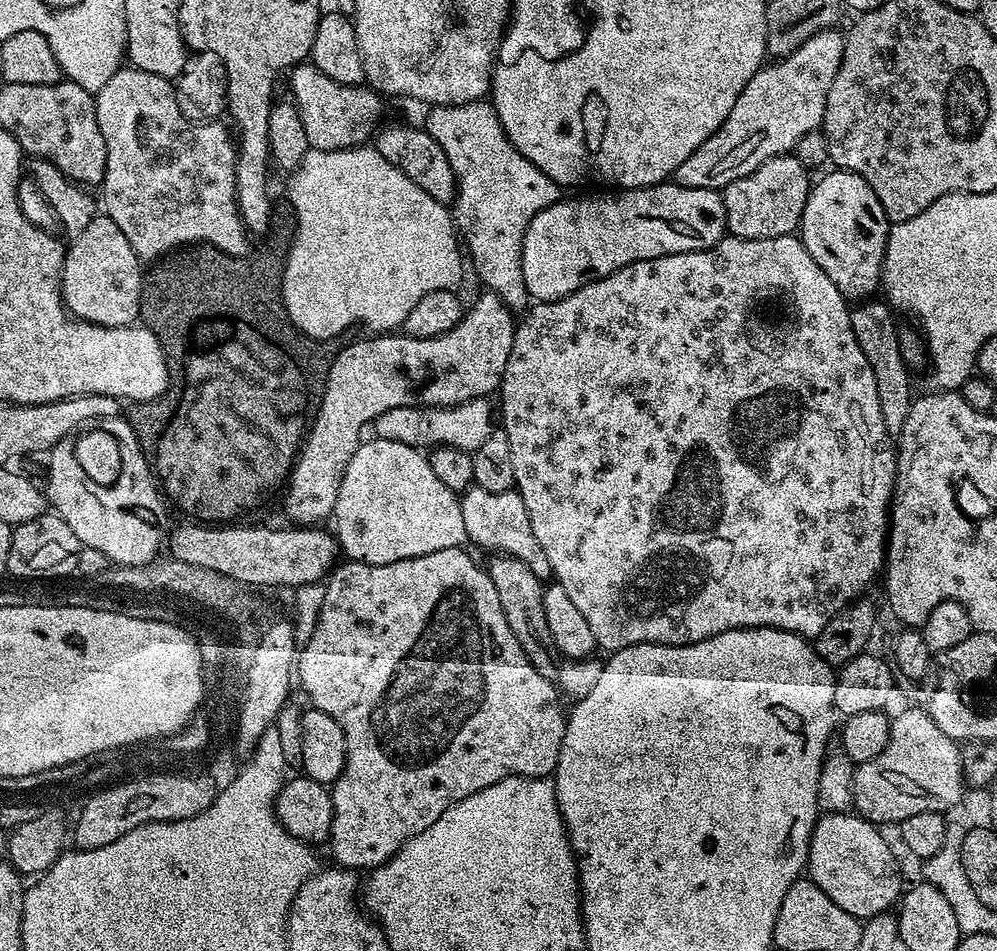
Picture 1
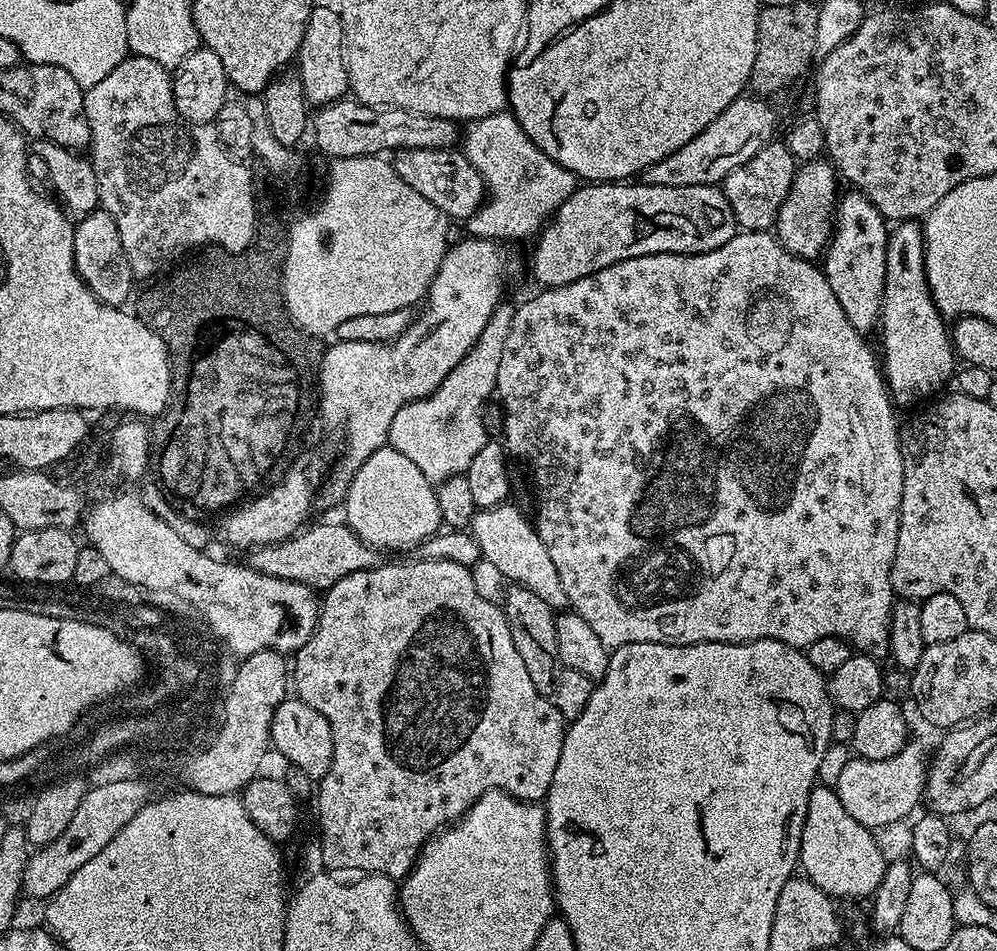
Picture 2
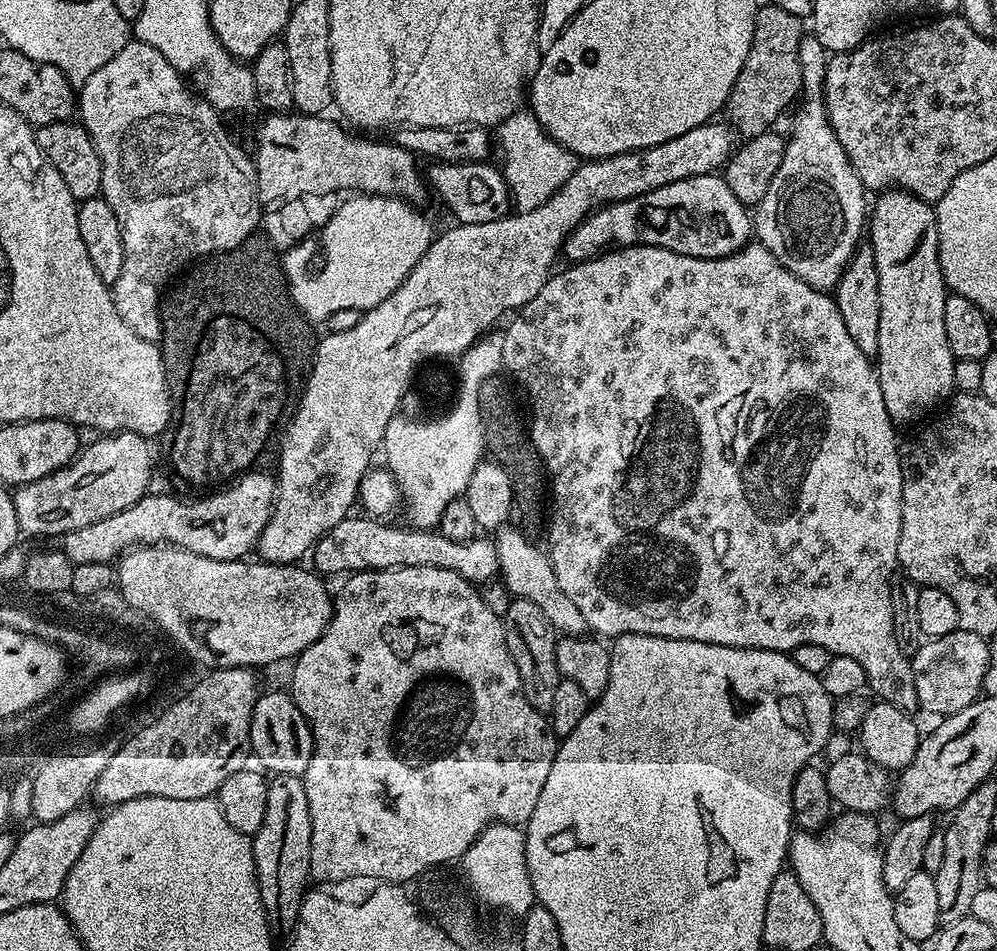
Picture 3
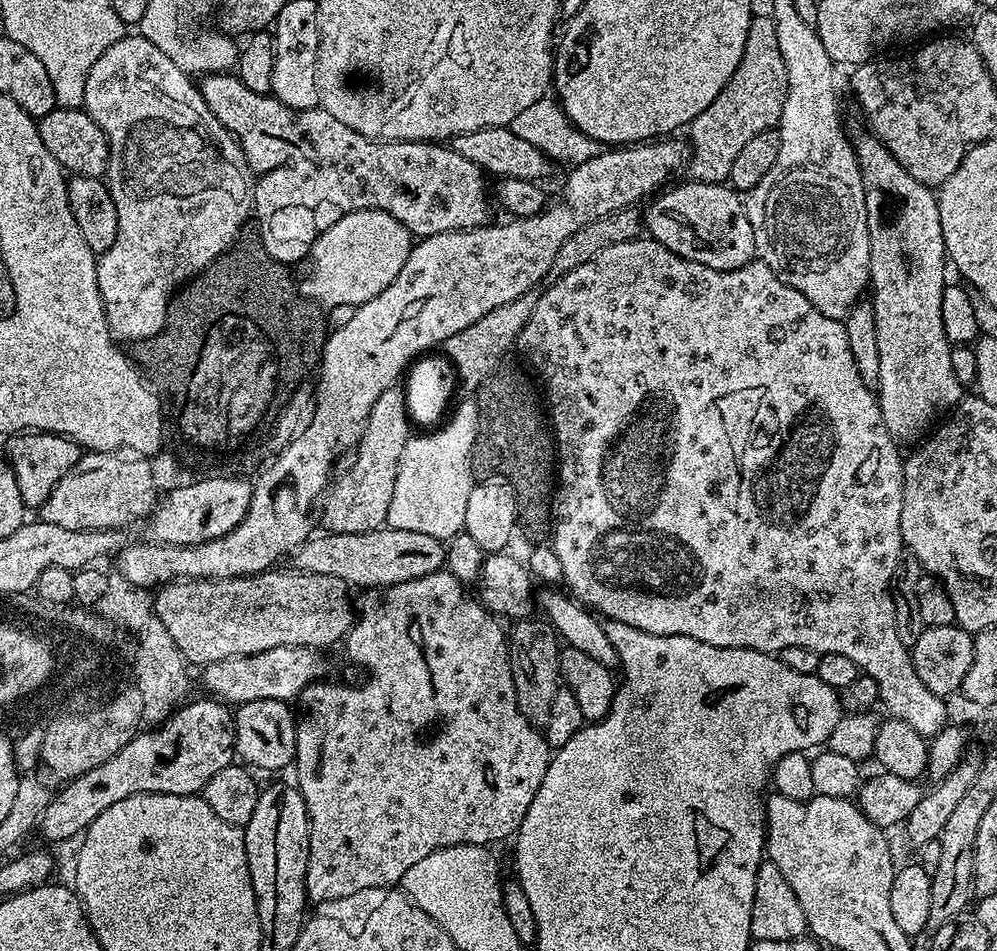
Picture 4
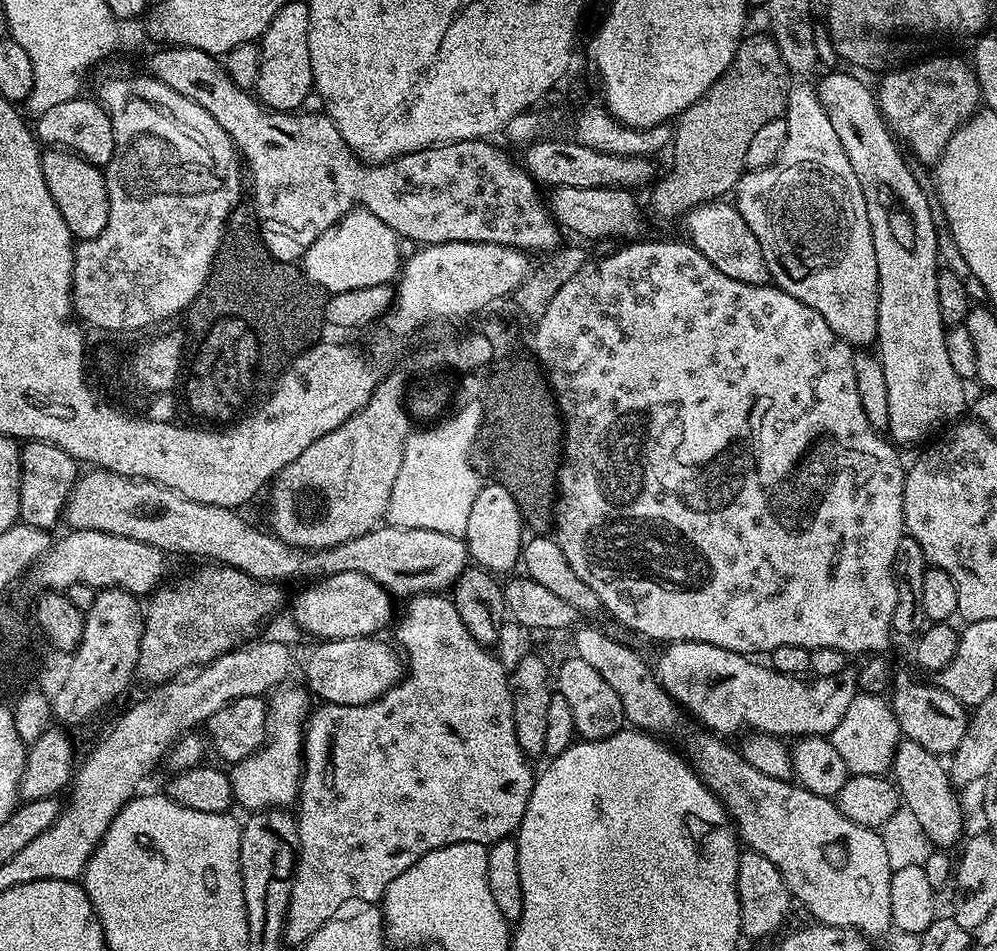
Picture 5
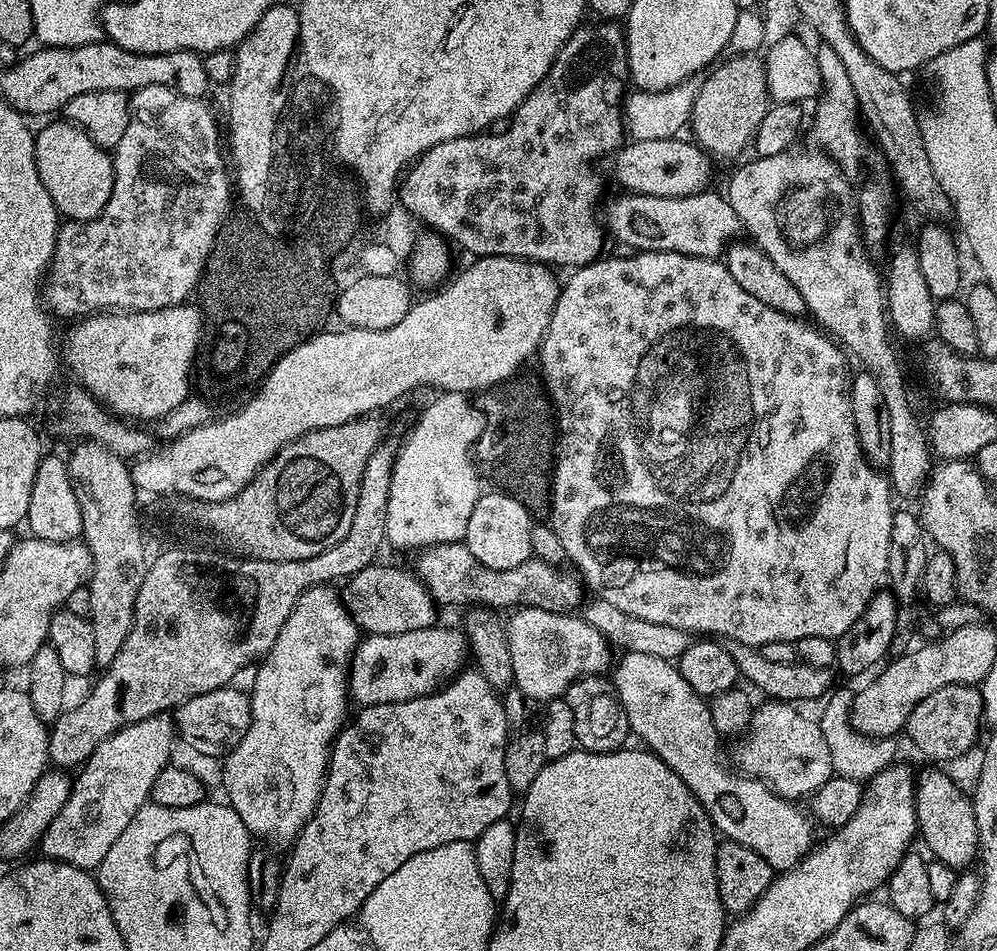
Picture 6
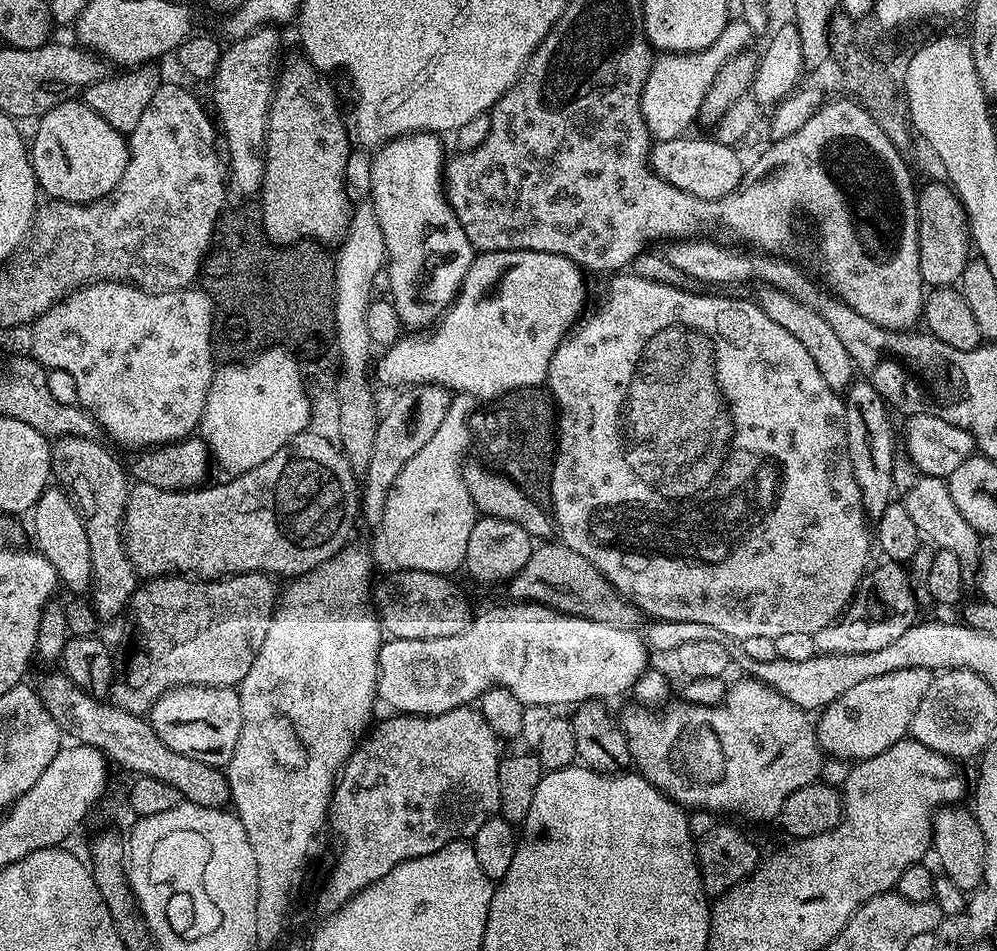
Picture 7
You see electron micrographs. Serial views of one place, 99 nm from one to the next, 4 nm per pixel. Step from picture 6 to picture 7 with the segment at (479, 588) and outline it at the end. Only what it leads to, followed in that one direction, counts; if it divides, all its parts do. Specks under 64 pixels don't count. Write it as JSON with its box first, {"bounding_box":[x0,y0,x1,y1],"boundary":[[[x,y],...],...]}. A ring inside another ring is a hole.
{"bounding_box":[506,542,641,628],"boundary":[[[552,542],[543,543],[546,544],[544,546],[537,545],[527,559],[526,566],[507,583],[506,589],[513,601],[545,604],[569,616],[585,617],[590,621],[620,627],[634,628],[641,623],[640,609],[625,599],[588,559],[562,542],[548,543]]]}

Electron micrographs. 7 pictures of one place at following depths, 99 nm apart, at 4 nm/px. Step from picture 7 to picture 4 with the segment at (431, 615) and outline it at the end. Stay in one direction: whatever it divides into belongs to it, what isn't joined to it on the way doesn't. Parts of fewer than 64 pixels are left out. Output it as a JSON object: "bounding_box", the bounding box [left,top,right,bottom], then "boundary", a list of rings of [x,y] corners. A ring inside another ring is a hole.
{"bounding_box":[154,570,354,666],"boundary":[[[269,570],[266,572],[258,572],[255,576],[235,576],[229,580],[178,580],[170,584],[163,585],[155,593],[154,613],[162,622],[162,626],[166,626],[171,638],[174,640],[178,650],[184,655],[189,665],[205,666],[213,664],[219,660],[226,658],[238,658],[239,656],[249,656],[250,654],[262,654],[262,650],[274,650],[274,646],[298,646],[299,648],[314,648],[317,650],[328,650],[331,644],[339,645],[344,637],[348,634],[354,619],[354,604],[350,599],[348,601],[348,593],[350,588],[347,584],[338,578],[330,577],[325,574],[314,574],[304,571],[291,570],[292,572],[276,572],[280,570]]]}

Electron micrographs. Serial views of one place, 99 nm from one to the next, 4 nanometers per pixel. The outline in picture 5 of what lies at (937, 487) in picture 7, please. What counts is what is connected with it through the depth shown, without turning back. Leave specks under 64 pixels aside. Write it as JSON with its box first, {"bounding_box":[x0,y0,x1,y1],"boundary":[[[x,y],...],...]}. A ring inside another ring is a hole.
{"bounding_box":[734,83,878,350],"boundary":[[[793,83],[788,89],[788,106],[786,109],[786,119],[788,122],[788,137],[782,146],[776,161],[768,168],[757,168],[745,171],[734,189],[734,203],[736,209],[746,218],[746,226],[754,230],[754,238],[758,238],[758,246],[762,246],[762,254],[766,258],[768,275],[771,283],[777,288],[781,288],[786,294],[798,298],[798,302],[806,302],[822,318],[826,318],[826,326],[838,334],[853,349],[864,350],[876,343],[876,331],[878,330],[878,258],[874,258],[874,238],[870,234],[870,218],[866,214],[866,198],[862,198],[862,186],[858,186],[858,178],[854,174],[854,169],[850,166],[850,158],[846,158],[846,150],[842,150],[842,142],[838,142],[838,134],[834,131],[834,125],[830,123],[830,118],[826,118],[826,110],[816,97],[815,87],[809,84]]]}

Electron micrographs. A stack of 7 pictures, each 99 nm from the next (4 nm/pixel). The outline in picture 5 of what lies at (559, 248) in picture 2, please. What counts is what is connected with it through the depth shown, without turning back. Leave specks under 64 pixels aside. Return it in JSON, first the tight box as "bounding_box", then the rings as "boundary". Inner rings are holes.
{"bounding_box":[682,199,769,284],"boundary":[[[723,199],[710,200],[691,208],[683,217],[682,223],[688,227],[687,239],[701,252],[709,262],[726,278],[734,278],[747,284],[769,283],[766,258],[762,254],[762,246],[758,246],[758,238],[754,238],[754,230],[746,226],[746,218],[736,209],[735,203]]]}

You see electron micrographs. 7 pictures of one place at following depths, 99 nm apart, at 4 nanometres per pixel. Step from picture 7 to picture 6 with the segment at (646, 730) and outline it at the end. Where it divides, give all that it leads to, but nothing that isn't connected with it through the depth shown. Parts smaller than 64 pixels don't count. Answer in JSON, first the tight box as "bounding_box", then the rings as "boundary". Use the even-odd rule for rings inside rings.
{"bounding_box":[735,699,834,801],"boundary":[[[769,699],[757,707],[748,724],[747,732],[739,737],[735,759],[739,771],[754,776],[773,788],[787,800],[799,801],[799,796],[811,797],[834,773],[830,762],[830,746],[822,738],[822,730],[815,719],[807,720],[795,703]],[[740,759],[740,764],[739,760]]]}

